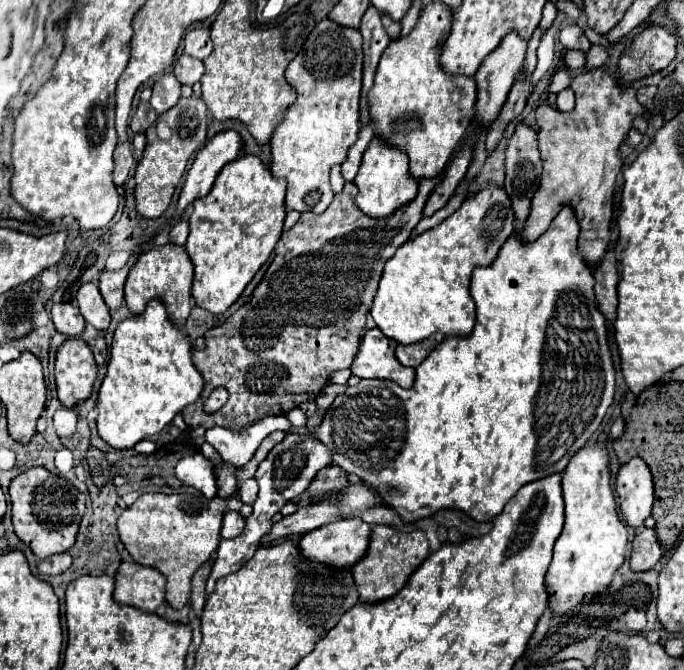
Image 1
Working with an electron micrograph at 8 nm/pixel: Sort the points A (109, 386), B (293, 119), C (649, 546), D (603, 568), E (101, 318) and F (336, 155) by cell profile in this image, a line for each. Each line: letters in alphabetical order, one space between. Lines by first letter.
A
B F
C
D
E

